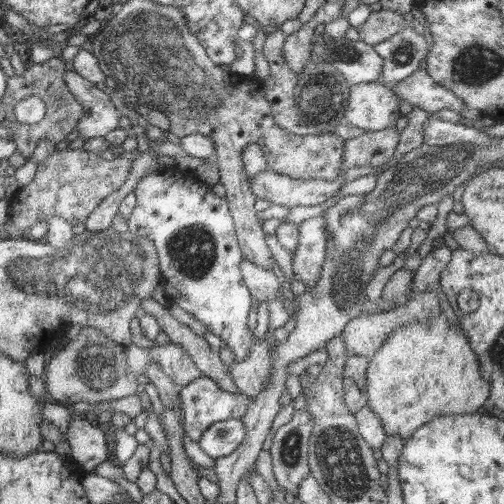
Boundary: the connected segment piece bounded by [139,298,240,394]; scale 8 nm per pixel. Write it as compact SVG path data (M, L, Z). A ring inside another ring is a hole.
M144 298L140 314L150 315L158 321L160 329L170 337L171 343L178 344L192 357L194 365L202 372L204 377L214 380L217 386L228 393L240 394L232 374L230 366L220 360L219 353L214 352L202 335L195 334L188 326L174 320L166 306L161 306L152 298Z

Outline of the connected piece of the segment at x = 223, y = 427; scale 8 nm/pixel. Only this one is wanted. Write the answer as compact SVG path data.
M228 419L212 424L198 441L198 446L212 459L234 453L246 438L245 423L241 419Z

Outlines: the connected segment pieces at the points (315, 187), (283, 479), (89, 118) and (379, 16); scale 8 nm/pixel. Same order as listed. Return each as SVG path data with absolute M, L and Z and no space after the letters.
M265 170L256 176L248 176L248 184L258 199L278 202L291 209L294 206L318 206L340 194L345 182L344 175L331 181L307 181Z
M305 409L295 411L292 419L277 429L272 442L272 448L269 451L272 458L273 473L275 474L277 483L281 487L281 490L287 490L295 497L298 494L300 482L311 474L308 446L313 428L313 418L308 414L308 411Z
M65 70L64 80L69 91L86 109L86 114L77 122L80 137L100 138L119 127L118 120L122 115L112 103L108 91L98 89L76 71Z
M382 7L378 11L372 11L366 22L357 26L356 29L359 32L360 40L374 46L388 40L404 27L408 27L408 24L400 13Z

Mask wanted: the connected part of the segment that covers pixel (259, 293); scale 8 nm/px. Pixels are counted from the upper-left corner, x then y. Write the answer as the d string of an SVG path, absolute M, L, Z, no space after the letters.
M246 258L241 260L240 267L246 286L253 289L253 296L257 297L259 302L281 300L276 296L276 292L282 290L278 283L278 273L260 268Z

